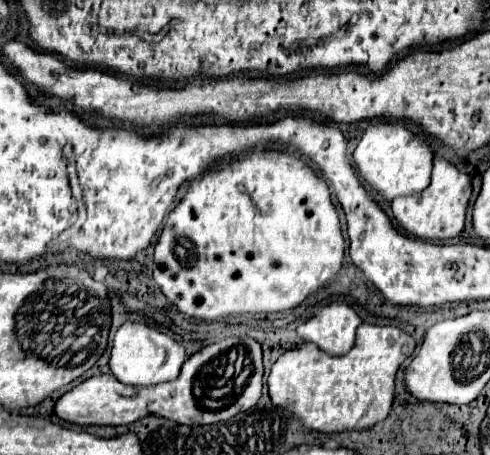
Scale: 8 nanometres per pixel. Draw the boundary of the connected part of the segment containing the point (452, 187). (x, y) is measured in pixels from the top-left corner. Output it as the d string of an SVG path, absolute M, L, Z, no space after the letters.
M436 157L430 185L418 195L396 197L392 201L392 213L394 219L404 227L404 231L418 239L432 239L432 241L452 239L458 237L460 231L464 229L464 217L470 197L472 197L472 179L466 173L458 171L456 165L446 161L444 157Z

